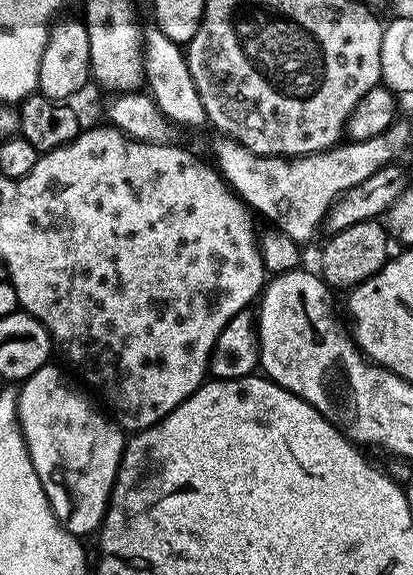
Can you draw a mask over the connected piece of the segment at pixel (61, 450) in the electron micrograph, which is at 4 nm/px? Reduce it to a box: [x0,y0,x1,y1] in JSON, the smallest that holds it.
[17,362,126,538]

